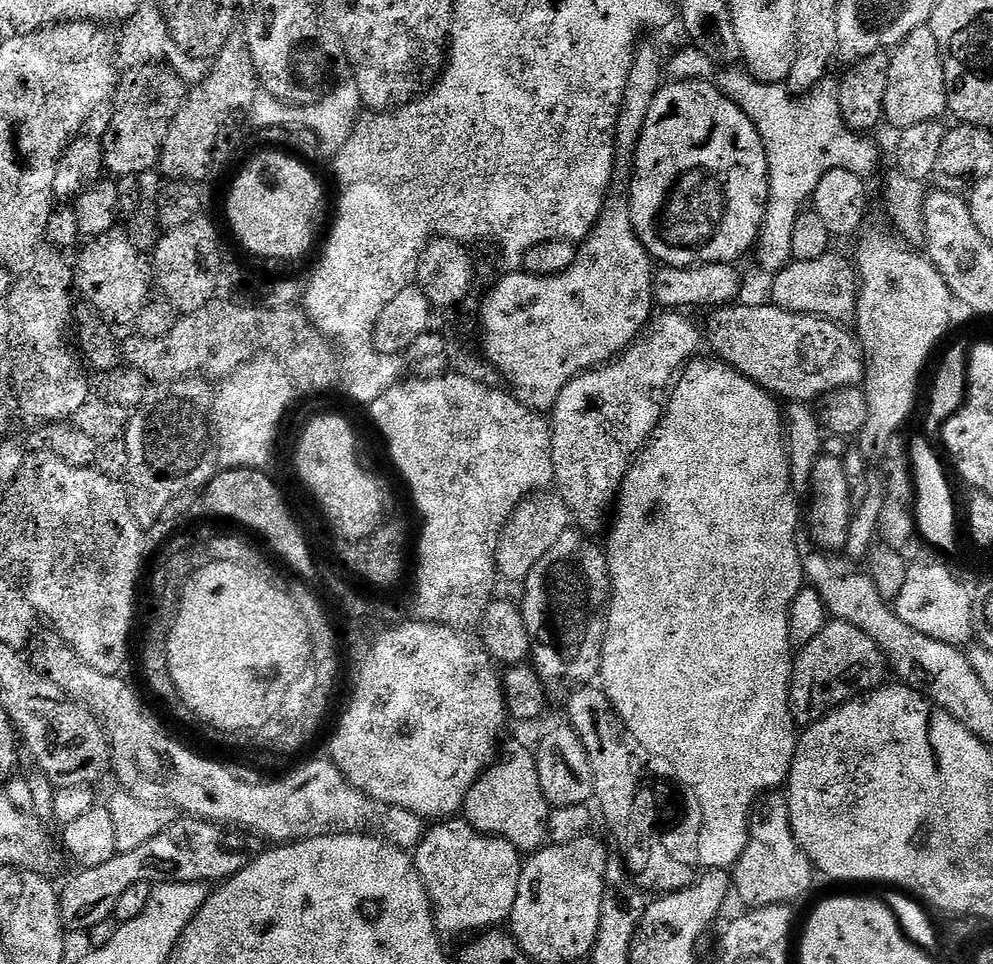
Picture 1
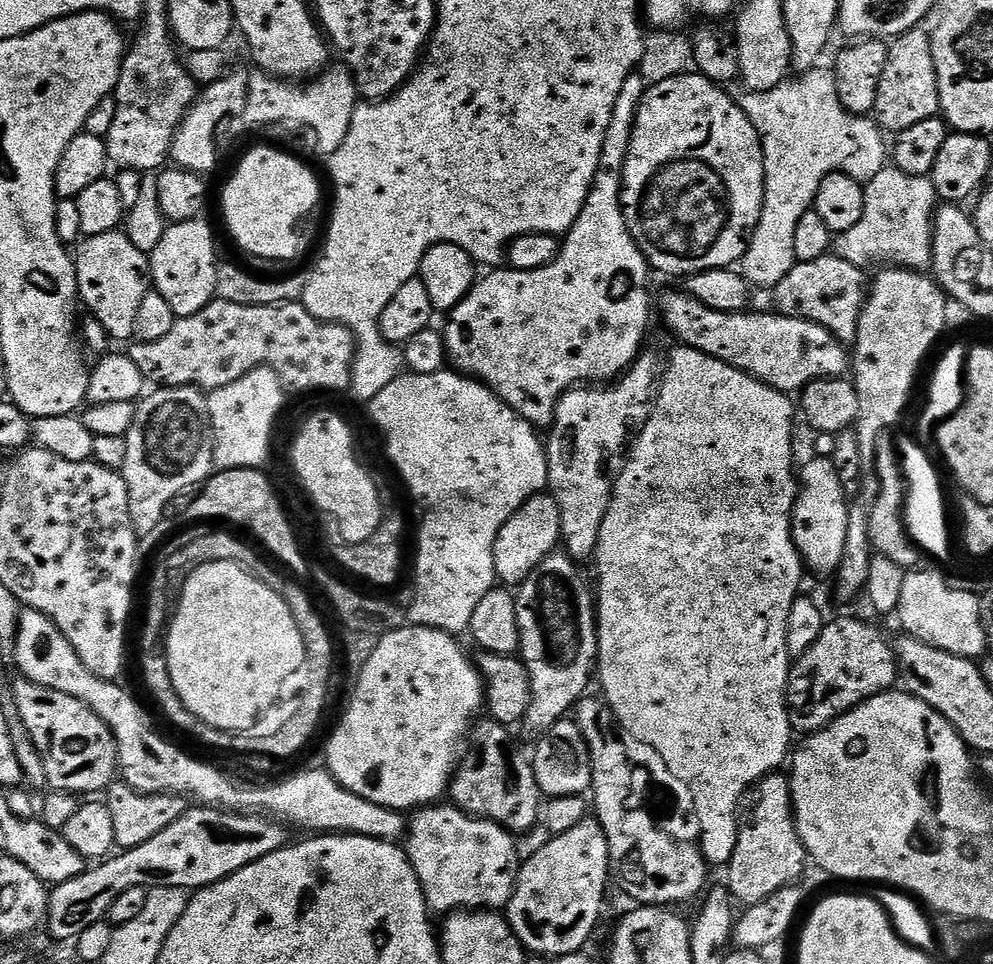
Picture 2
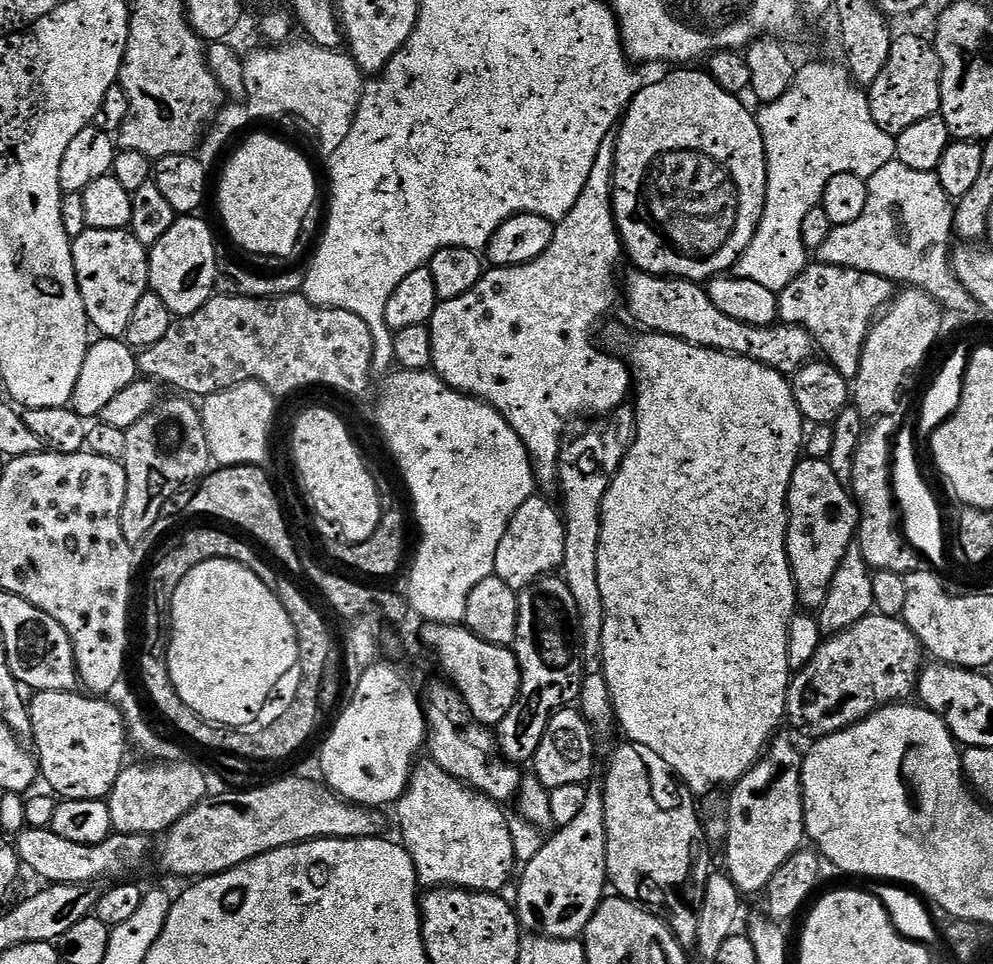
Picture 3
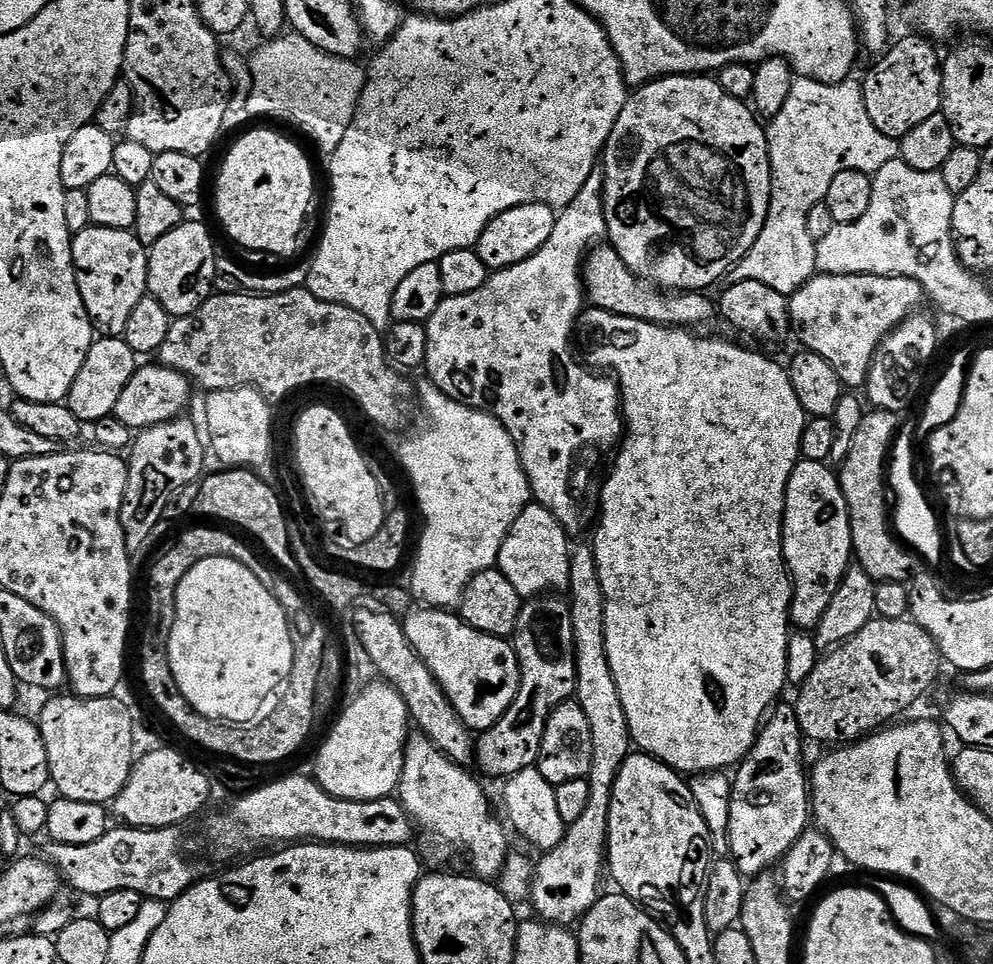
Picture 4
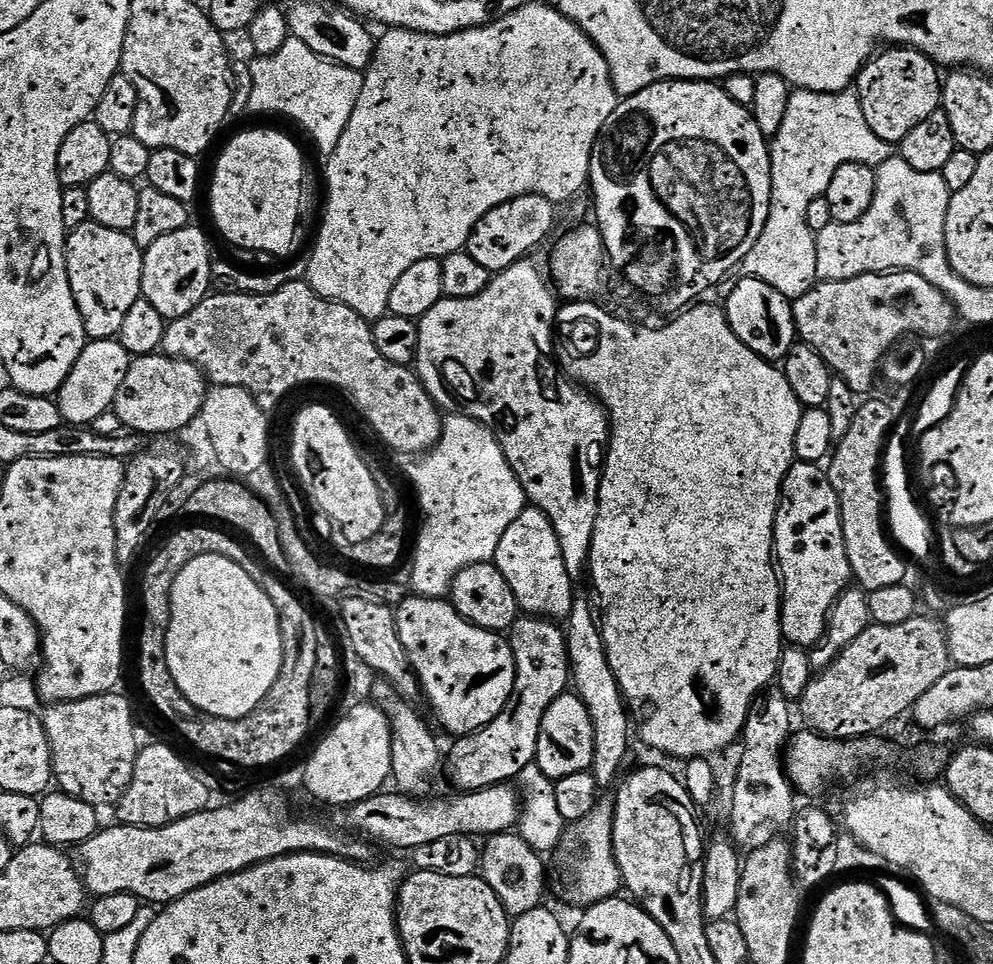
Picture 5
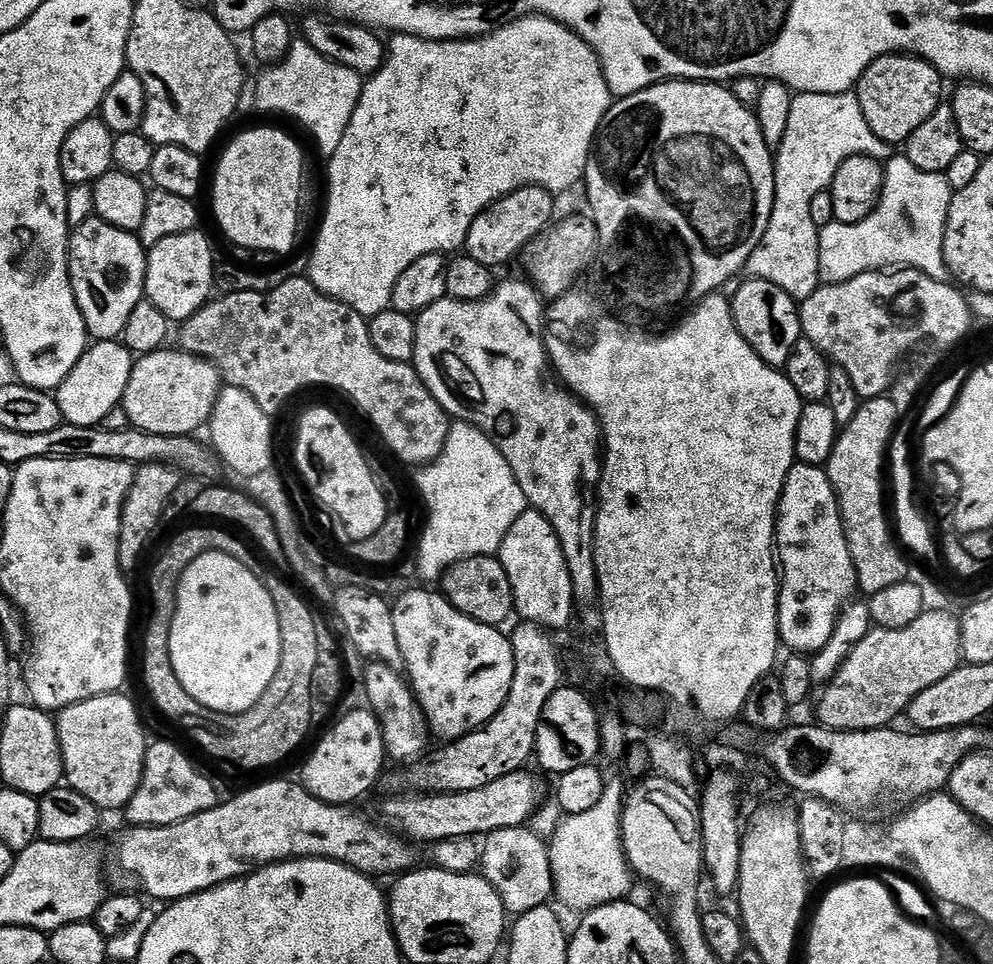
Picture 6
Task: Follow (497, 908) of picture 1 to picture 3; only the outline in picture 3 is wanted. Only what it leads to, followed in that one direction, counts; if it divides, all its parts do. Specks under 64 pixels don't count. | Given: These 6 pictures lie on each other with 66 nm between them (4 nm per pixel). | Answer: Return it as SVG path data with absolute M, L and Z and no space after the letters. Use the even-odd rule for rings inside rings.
M429 766L415 773L414 779L409 783L408 788L400 796L399 800L394 805L394 811L396 816L400 819L400 836L399 839L404 845L404 849L410 854L410 858L414 862L416 867L416 879L421 885L425 884L425 889L464 889L468 892L488 892L488 893L503 893L504 887L508 883L513 883L514 873L516 868L516 840L512 837L512 828L508 825L508 816L504 813L505 809L501 805L497 804L495 800L492 800L488 796L483 796L480 792L475 792L473 788L469 788L458 778L454 778L450 774L446 774L446 770L435 766Z

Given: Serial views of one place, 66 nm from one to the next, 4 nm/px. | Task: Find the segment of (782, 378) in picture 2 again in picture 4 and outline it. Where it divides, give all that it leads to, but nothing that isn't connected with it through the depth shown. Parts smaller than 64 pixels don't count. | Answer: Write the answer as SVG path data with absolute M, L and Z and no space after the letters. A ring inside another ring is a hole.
M604 242L589 251L582 269L586 296L595 307L614 316L629 316L645 320L651 324L664 324L668 328L704 330L712 319L717 319L718 308L707 300L703 291L677 292L664 291L647 280L641 280L618 258L618 250Z

